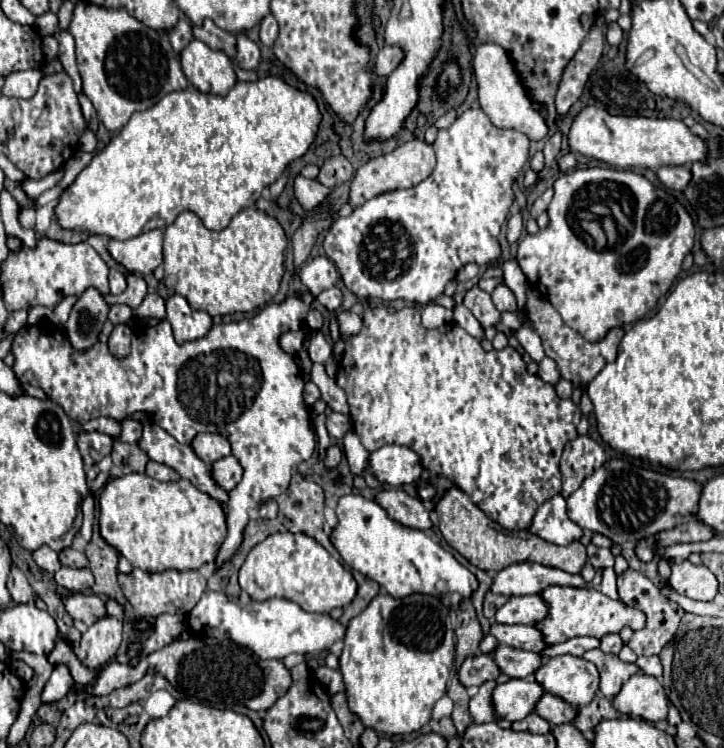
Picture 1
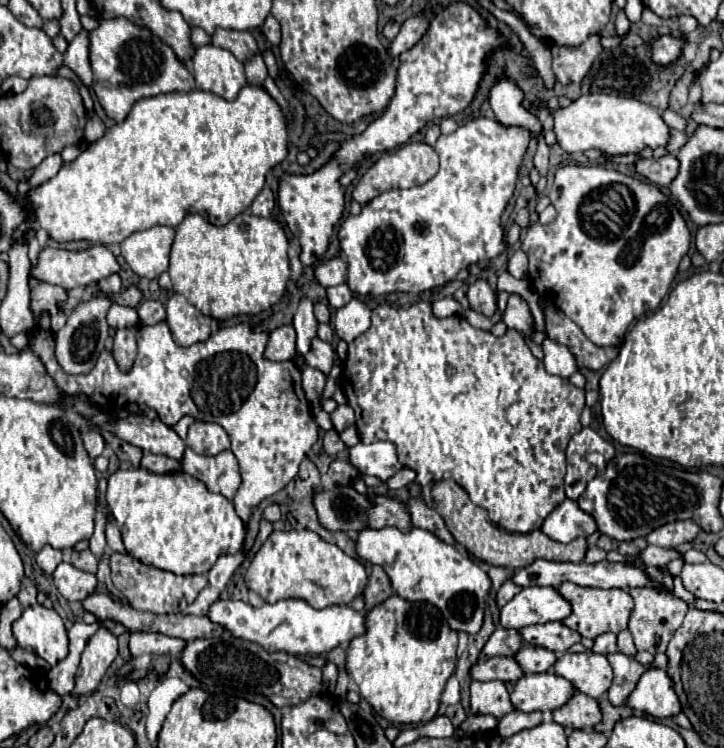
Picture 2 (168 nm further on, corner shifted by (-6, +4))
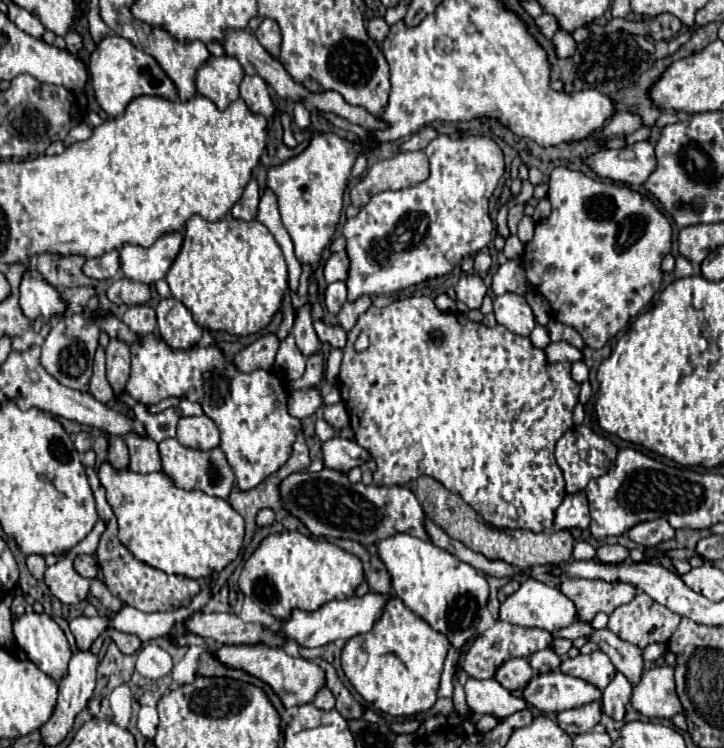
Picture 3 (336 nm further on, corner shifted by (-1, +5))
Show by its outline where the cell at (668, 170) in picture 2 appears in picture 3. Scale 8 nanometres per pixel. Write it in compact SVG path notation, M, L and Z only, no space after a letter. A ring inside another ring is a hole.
M648 141L628 145L624 149L604 149L586 159L590 169L614 181L622 181L626 185L644 185L646 179L656 169L654 145Z

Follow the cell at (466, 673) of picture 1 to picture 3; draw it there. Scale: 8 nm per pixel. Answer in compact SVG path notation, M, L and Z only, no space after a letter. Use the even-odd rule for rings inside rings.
M514 657L514 659L508 659L506 663L502 663L496 673L494 673L494 679L506 687L508 691L514 691L514 689L522 689L526 687L526 683L530 681L532 677L532 667L528 665L526 659L522 657Z

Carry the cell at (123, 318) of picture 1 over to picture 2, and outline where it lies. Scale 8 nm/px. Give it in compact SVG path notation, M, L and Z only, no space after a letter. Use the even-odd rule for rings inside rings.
M129 286L127 290L121 290L121 292L115 296L115 302L117 302L117 304L129 306L129 308L135 308L141 300L143 300L143 292L141 292L137 286Z

